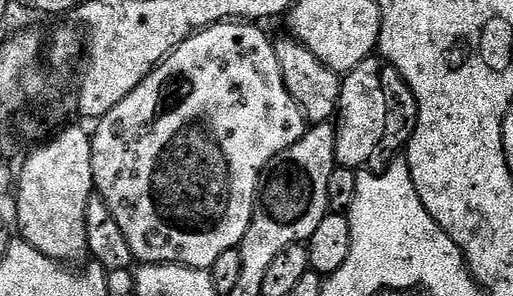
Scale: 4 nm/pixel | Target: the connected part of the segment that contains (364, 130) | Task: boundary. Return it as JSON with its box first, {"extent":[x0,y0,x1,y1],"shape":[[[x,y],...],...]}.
{"extent":[336,58,388,169],"shape":[[[369,58],[343,77],[340,85],[340,107],[336,130],[336,163],[341,169],[363,169],[380,148],[388,132],[388,96],[384,93],[384,80],[380,77],[381,61]]]}

